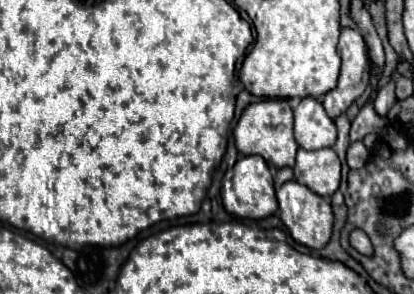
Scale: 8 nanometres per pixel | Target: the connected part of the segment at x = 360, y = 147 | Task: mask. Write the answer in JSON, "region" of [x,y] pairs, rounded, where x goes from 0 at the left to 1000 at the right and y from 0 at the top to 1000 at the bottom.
{"region":[[[857,480],[843,507],[838,507],[838,561],[848,575],[872,575],[886,548],[886,500],[877,493],[877,480]]]}

